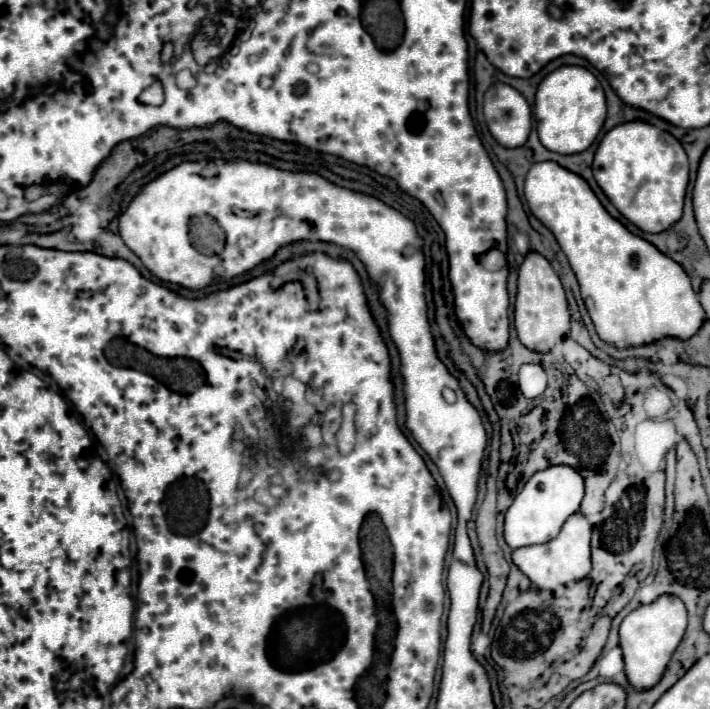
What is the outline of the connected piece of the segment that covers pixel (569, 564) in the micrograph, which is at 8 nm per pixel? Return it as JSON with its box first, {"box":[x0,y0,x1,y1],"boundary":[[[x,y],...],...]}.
{"box":[512,512,592,590],"boundary":[[[580,512],[568,518],[562,526],[560,534],[546,544],[540,546],[524,546],[512,552],[512,562],[524,572],[536,590],[556,590],[558,586],[566,586],[570,582],[584,580],[590,574],[591,566],[591,535],[592,528],[588,518]]]}

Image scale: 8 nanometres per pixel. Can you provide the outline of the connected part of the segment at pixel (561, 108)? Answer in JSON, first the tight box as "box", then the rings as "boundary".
{"box":[534,66,606,154],"boundary":[[[562,66],[548,74],[536,92],[534,102],[536,130],[540,142],[550,152],[580,154],[592,146],[606,120],[606,98],[600,82],[592,72],[580,66]]]}

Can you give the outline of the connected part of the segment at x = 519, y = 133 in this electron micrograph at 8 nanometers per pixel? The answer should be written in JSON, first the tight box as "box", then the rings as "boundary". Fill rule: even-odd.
{"box":[484,84,532,148],"boundary":[[[494,84],[484,94],[484,118],[494,140],[504,148],[524,146],[532,112],[524,96],[508,84]]]}

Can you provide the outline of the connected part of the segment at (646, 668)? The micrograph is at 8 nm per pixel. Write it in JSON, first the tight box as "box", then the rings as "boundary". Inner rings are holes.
{"box":[620,594,686,692],"boundary":[[[668,594],[660,596],[652,604],[638,606],[632,610],[620,624],[620,648],[624,654],[624,672],[630,686],[638,692],[650,690],[656,686],[676,650],[686,630],[686,608],[680,598],[672,598]]]}

